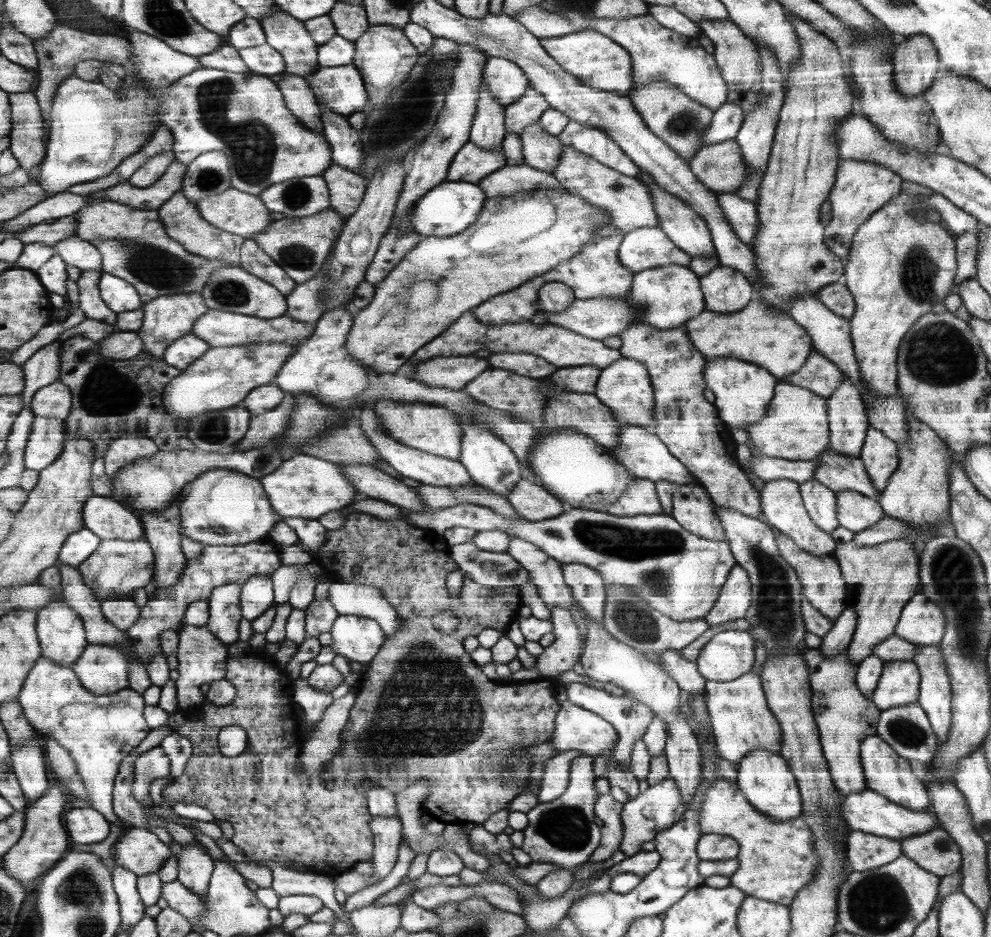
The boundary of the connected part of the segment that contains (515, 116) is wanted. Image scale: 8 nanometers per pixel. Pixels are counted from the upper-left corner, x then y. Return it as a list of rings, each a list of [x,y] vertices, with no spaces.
[[[531,86],[524,96],[515,103],[505,107],[506,130],[508,133],[520,134],[529,124],[534,124],[548,110],[549,102]]]

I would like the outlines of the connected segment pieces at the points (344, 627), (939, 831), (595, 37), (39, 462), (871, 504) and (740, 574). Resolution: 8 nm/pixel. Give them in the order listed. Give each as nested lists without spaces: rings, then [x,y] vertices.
[[[353,614],[338,615],[332,628],[332,645],[322,646],[316,656],[317,665],[327,665],[335,656],[345,656],[358,666],[359,677],[364,665],[379,653],[388,635],[373,618]]]
[[[942,826],[924,834],[904,838],[903,854],[914,859],[924,870],[941,878],[955,874],[962,868],[962,851],[959,843]]]
[[[577,30],[566,36],[540,38],[542,46],[565,71],[576,76],[581,83],[586,83],[598,90],[611,91],[628,96],[633,88],[633,69],[631,53],[620,46],[615,39],[602,36],[595,30]]]
[[[37,416],[27,446],[28,469],[44,470],[59,460],[68,439],[67,421],[58,417]]]
[[[843,490],[838,494],[838,521],[852,532],[868,529],[886,516],[878,500],[868,498],[855,490]]]
[[[736,565],[732,570],[732,578],[728,578],[728,586],[724,586],[724,594],[720,595],[720,602],[712,606],[712,614],[707,614],[705,621],[709,626],[718,626],[738,620],[746,616],[747,608],[751,605],[751,581],[748,571]]]

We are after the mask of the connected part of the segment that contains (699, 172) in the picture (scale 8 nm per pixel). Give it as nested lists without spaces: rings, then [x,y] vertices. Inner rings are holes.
[[[734,139],[704,145],[688,163],[700,182],[722,193],[735,193],[752,171]]]

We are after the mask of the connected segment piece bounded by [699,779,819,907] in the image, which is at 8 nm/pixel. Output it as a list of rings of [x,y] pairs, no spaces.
[[[718,779],[704,792],[704,806],[699,816],[703,834],[723,834],[739,842],[739,867],[730,877],[730,885],[739,887],[746,894],[768,902],[791,906],[799,890],[812,884],[819,868],[815,854],[815,837],[806,818],[798,816],[791,820],[772,820],[756,811],[748,803],[746,795],[736,782]]]

